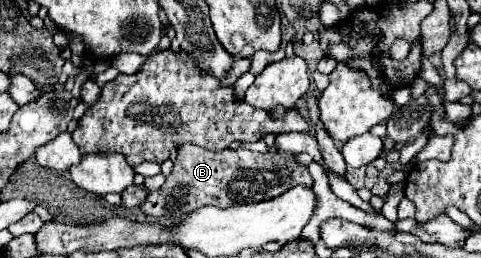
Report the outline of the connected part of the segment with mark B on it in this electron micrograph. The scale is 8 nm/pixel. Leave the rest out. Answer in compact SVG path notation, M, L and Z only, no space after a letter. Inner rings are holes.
M185 143L179 149L171 175L165 179L163 187L149 193L141 203L141 211L149 217L163 221L181 221L191 211L215 205L233 207L243 203L257 203L273 199L295 185L311 185L311 175L305 165L299 165L295 155L289 151L279 153L253 153L247 149L223 149L207 151L197 145Z

